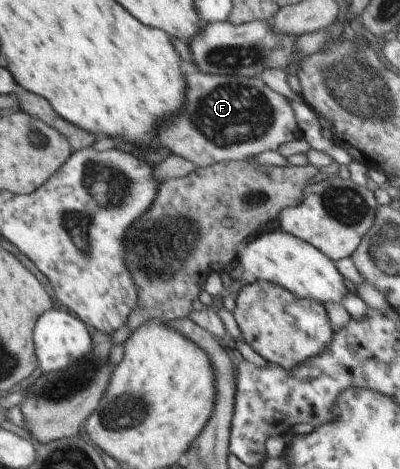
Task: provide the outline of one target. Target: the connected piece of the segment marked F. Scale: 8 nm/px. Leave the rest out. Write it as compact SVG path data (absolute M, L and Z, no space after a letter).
M186 60L181 62L181 71L186 80L184 104L180 114L157 132L155 140L170 150L172 155L176 154L190 161L198 168L206 168L219 162L252 160L261 152L278 151L284 142L292 142L300 137L300 130L287 98L270 89L260 78L204 74L192 68Z

